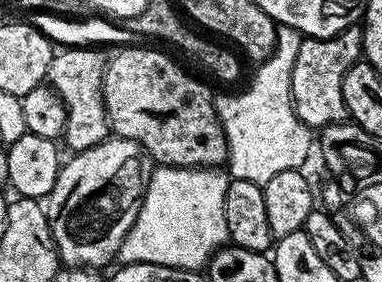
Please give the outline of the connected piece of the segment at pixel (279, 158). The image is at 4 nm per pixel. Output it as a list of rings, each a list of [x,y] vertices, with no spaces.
[[[279,25],[274,53],[259,63],[252,84],[240,94],[215,99],[226,136],[228,172],[233,179],[263,185],[283,170],[301,169],[309,156],[313,133],[295,114],[291,98],[292,68],[303,39],[294,28]]]

